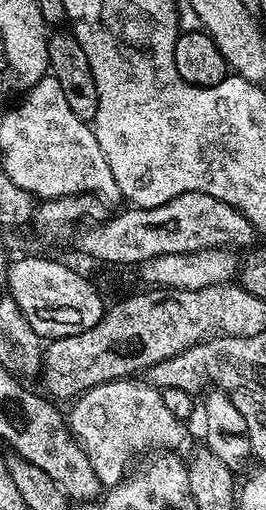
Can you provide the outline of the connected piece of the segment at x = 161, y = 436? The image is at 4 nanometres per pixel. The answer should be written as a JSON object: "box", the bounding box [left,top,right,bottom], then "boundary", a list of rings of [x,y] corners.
{"box":[69,377,179,462],"boundary":[[[128,377],[91,386],[78,395],[71,414],[69,410],[72,434],[79,445],[96,459],[123,462],[131,453],[139,454],[142,450],[171,452],[176,449],[174,446],[179,442],[178,416],[167,407],[163,394],[154,385],[143,380],[133,381]]]}

